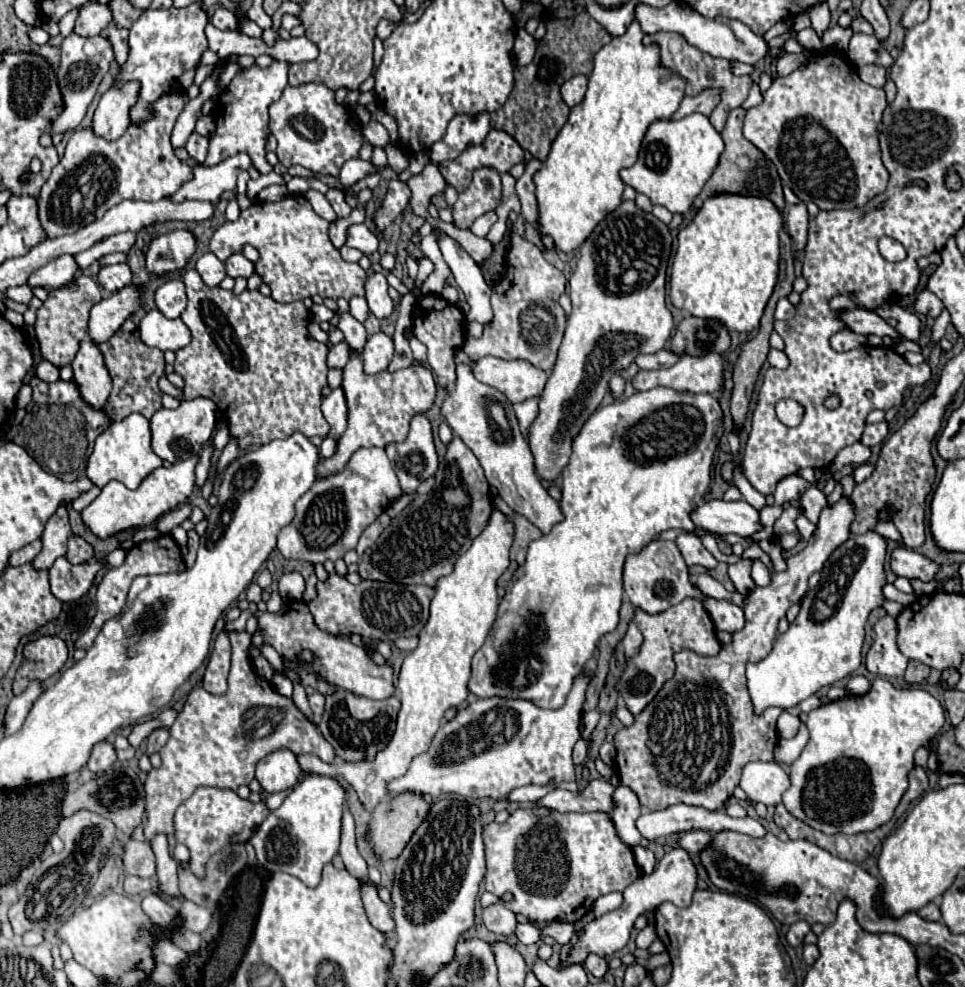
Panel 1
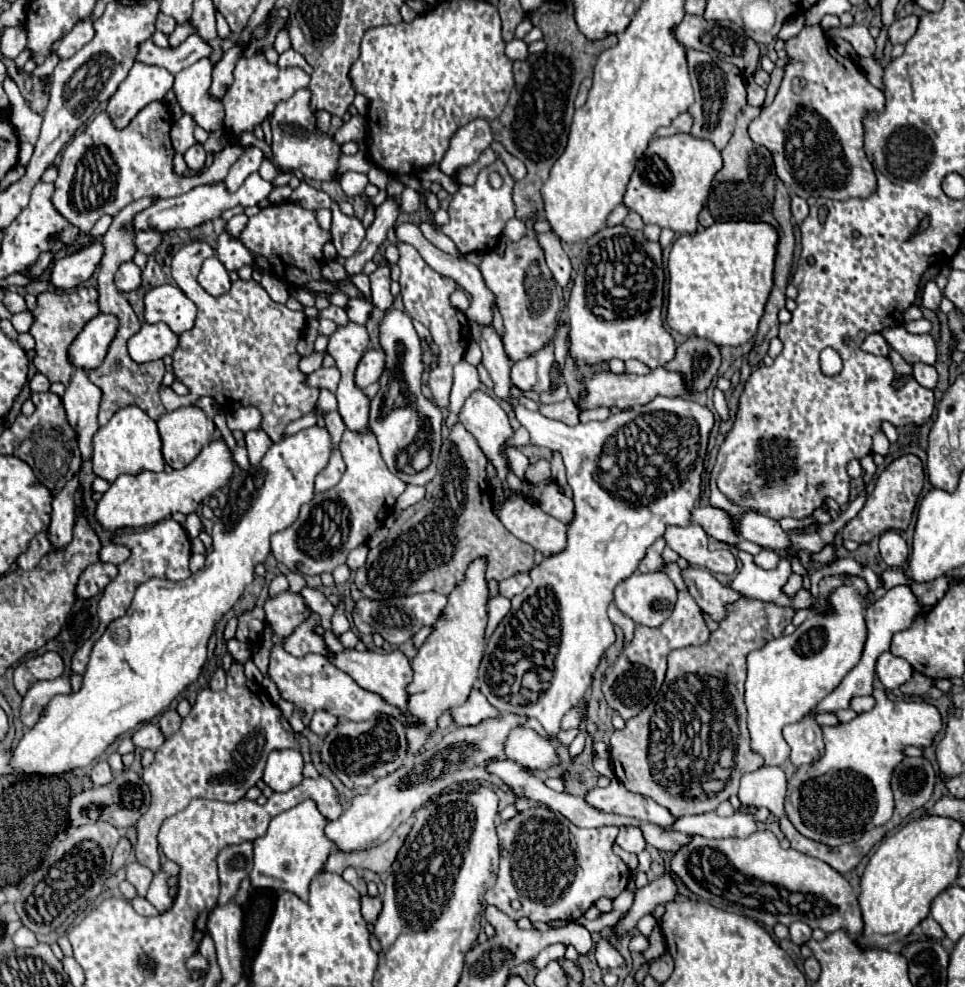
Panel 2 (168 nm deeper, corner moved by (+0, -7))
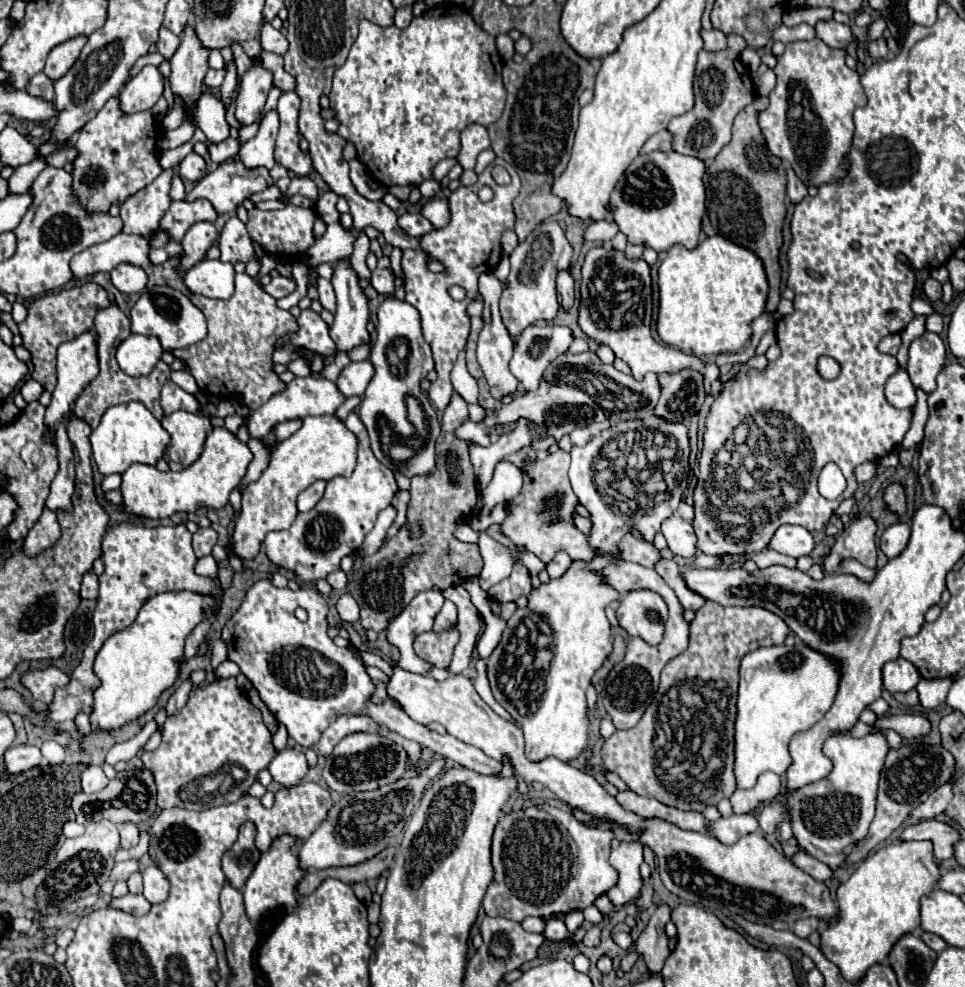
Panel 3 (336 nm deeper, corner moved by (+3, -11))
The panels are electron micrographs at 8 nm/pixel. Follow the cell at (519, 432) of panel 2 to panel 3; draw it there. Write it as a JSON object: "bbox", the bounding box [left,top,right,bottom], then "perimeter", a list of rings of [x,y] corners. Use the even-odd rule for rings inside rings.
{"bbox":[478,460,522,514],"perimeter":[[[500,460],[494,468],[494,476],[484,488],[480,500],[478,500],[478,512],[490,514],[496,504],[508,504],[512,498],[520,494],[522,488],[522,472],[508,460]]]}

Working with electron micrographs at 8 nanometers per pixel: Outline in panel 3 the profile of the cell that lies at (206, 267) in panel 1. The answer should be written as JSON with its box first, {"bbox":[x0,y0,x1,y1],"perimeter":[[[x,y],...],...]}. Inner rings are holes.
{"bbox":[184,260,234,300],"perimeter":[[[202,260],[184,274],[184,284],[194,294],[228,300],[234,292],[234,266],[220,260]]]}

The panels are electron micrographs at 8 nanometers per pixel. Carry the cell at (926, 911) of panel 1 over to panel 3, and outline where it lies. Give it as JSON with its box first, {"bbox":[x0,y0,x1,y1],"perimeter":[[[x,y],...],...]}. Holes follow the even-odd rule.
{"bbox":[920,932,948,952],"perimeter":[[[920,932],[920,938],[932,948],[932,950],[936,950],[936,952],[942,952],[948,944],[940,938],[940,936],[936,936],[936,934],[930,934],[930,932]]]}

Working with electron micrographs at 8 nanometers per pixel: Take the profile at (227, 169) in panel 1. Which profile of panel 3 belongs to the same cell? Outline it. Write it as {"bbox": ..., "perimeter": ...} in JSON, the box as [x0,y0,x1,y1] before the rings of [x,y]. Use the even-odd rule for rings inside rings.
{"bbox":[238,110,278,168],"perimeter":[[[272,110],[262,118],[258,134],[240,148],[238,152],[240,162],[246,168],[260,168],[260,166],[272,168],[276,164],[274,162],[276,134],[278,134],[278,114],[276,110]]]}

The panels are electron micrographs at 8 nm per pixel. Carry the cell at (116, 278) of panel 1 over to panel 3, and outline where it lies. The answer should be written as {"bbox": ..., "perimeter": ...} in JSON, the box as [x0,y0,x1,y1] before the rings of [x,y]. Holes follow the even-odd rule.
{"bbox":[112,264,146,294],"perimeter":[[[118,264],[112,272],[112,284],[124,294],[136,294],[146,288],[146,272],[134,264]]]}

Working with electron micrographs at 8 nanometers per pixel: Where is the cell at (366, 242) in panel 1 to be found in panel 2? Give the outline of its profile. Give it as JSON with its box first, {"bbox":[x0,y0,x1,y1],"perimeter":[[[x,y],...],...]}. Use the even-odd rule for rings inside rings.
{"bbox":[331,202,365,258],"perimeter":[[[333,202],[331,204],[331,212],[333,212],[333,222],[331,222],[331,242],[337,248],[337,256],[349,258],[353,256],[353,252],[357,252],[359,244],[365,238],[365,228],[361,224],[359,218],[355,216],[345,216],[339,210],[339,204]]]}

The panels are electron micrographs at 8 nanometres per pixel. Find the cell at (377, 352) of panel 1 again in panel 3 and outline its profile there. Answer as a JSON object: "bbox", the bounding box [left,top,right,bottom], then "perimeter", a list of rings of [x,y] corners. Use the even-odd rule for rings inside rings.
{"bbox":[336,360,374,396],"perimeter":[[[370,360],[350,362],[338,376],[336,386],[344,396],[362,396],[372,378],[374,378],[374,366],[370,364]]]}

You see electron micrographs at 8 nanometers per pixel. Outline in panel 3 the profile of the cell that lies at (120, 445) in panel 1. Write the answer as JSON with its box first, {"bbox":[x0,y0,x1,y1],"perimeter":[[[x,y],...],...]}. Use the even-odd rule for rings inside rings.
{"bbox":[90,402,170,476],"perimeter":[[[126,402],[112,406],[104,412],[100,426],[90,434],[90,442],[96,468],[102,476],[108,476],[126,472],[126,468],[134,462],[156,466],[170,442],[170,434],[160,426],[160,422],[150,414],[150,410],[144,404]]]}

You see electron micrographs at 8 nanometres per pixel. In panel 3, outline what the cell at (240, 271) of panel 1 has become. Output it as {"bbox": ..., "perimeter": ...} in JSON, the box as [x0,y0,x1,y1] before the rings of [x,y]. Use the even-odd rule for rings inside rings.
{"bbox":[218,216,256,262],"perimeter":[[[232,216],[224,230],[220,232],[220,240],[218,240],[218,248],[220,248],[220,260],[222,262],[250,262],[256,260],[256,252],[252,246],[252,240],[246,232],[244,222],[240,222],[236,216]]]}

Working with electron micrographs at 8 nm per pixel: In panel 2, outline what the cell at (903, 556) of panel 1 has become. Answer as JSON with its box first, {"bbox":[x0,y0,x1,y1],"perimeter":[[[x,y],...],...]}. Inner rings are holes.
{"bbox":[879,530,909,568],"perimeter":[[[887,530],[881,540],[879,540],[879,550],[881,550],[881,558],[887,562],[887,566],[891,568],[899,568],[907,562],[909,556],[909,548],[907,542],[903,540],[903,536],[895,530]]]}

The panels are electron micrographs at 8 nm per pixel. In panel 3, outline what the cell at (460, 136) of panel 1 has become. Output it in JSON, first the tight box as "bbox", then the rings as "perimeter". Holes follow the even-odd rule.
{"bbox":[456,124,490,170],"perimeter":[[[470,124],[468,128],[462,130],[462,148],[456,160],[464,170],[472,170],[478,154],[486,148],[490,148],[490,138],[486,128],[480,124]]]}

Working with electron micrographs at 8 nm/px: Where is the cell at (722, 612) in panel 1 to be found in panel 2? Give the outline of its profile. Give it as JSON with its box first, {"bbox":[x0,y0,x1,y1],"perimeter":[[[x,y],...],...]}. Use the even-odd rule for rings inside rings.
{"bbox":[681,566,741,622],"perimeter":[[[689,566],[681,570],[681,574],[683,574],[683,580],[693,600],[701,606],[703,612],[713,616],[713,620],[717,622],[725,618],[725,604],[741,598],[737,592],[733,592],[731,588],[721,584],[717,578],[713,578],[707,570]]]}

